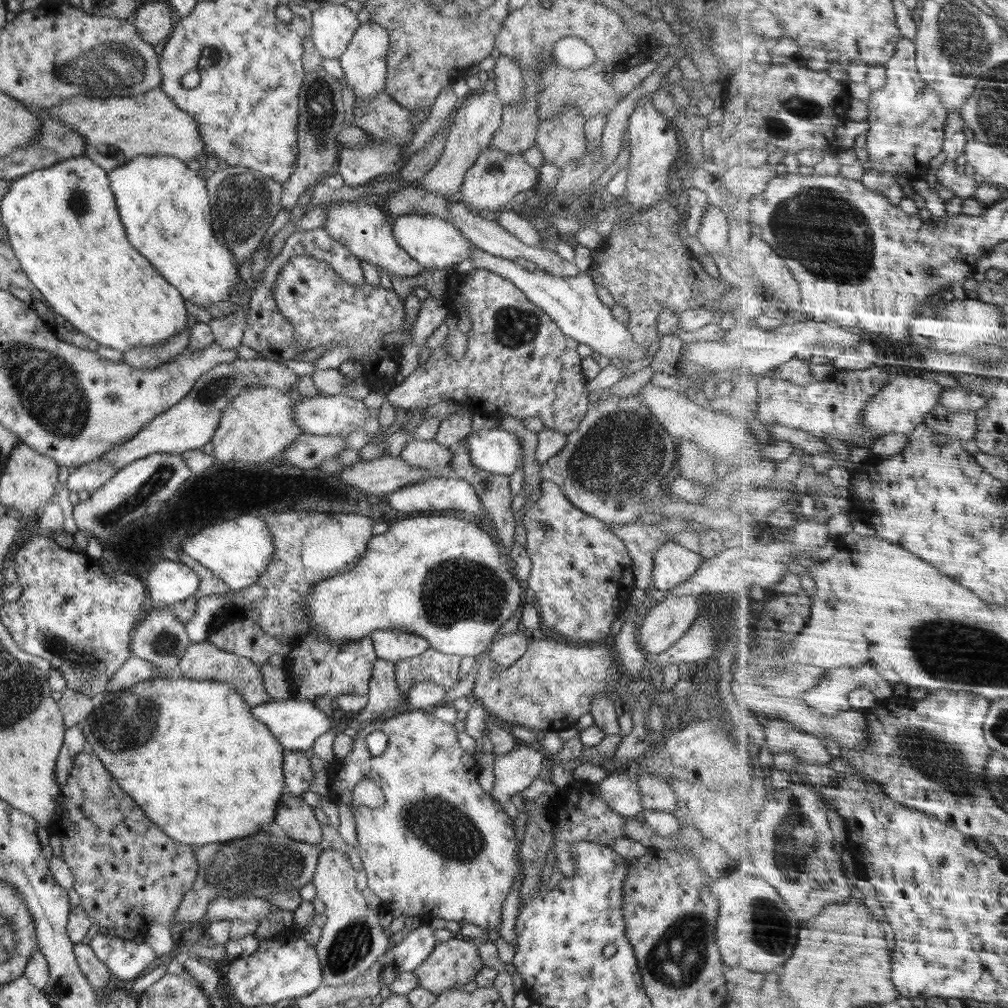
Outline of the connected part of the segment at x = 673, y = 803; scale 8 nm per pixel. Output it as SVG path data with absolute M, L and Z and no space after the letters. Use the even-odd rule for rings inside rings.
M640 772L636 785L638 785L640 795L642 795L643 809L672 814L676 812L678 799L676 799L669 782L662 781L648 773Z

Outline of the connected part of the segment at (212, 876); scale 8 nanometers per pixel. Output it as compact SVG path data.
M276 823L266 828L268 834L256 832L236 840L194 848L198 872L192 888L183 896L176 910L176 923L189 926L206 919L209 902L217 896L265 898L276 892L300 889L312 882L321 854L319 846L293 840Z

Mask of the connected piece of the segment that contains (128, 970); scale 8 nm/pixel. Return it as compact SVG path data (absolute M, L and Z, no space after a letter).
M99 932L89 944L95 955L108 967L111 974L131 983L156 960L157 954L145 942L126 939L112 933L112 937Z

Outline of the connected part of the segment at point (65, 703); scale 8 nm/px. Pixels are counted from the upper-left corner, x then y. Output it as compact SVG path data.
M69 688L64 689L61 693L62 698L57 702L57 705L63 714L63 725L66 729L82 724L83 720L103 698L102 693L92 697Z

